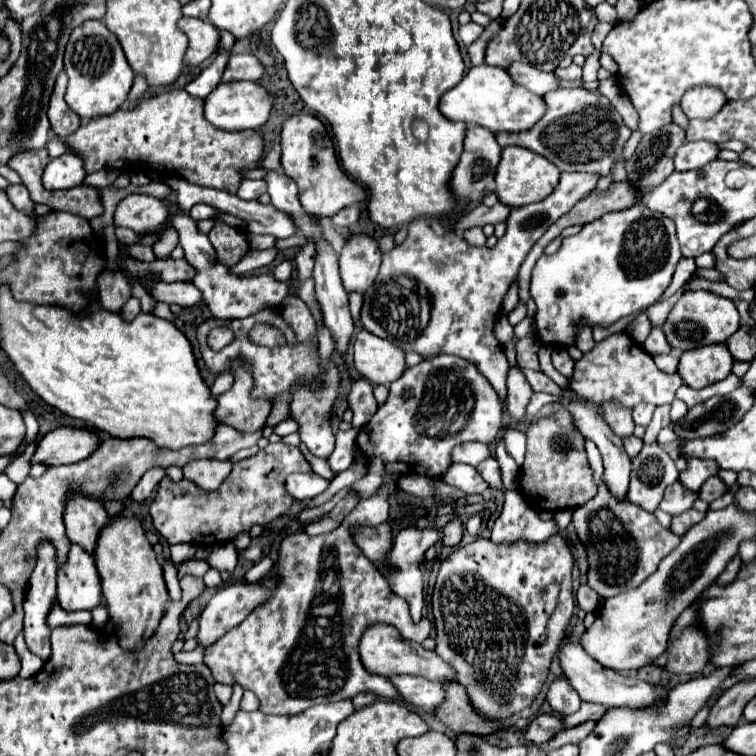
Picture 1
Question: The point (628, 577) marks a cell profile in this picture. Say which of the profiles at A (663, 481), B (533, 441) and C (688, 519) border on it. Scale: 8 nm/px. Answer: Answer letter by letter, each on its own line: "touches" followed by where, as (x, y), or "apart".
A: touches (639, 506)
B: touches (590, 498)
C: touches (674, 533)

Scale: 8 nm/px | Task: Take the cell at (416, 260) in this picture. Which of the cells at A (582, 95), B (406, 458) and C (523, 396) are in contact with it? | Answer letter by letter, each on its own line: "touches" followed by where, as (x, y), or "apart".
A: touches (582, 172)
B: touches (474, 367)
C: touches (506, 384)

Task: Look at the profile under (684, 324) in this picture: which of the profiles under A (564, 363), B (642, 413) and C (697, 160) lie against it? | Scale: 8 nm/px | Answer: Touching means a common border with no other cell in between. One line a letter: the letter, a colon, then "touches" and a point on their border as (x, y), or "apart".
A: apart
B: apart
C: apart

